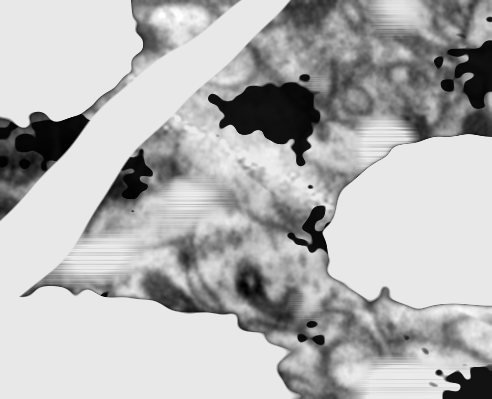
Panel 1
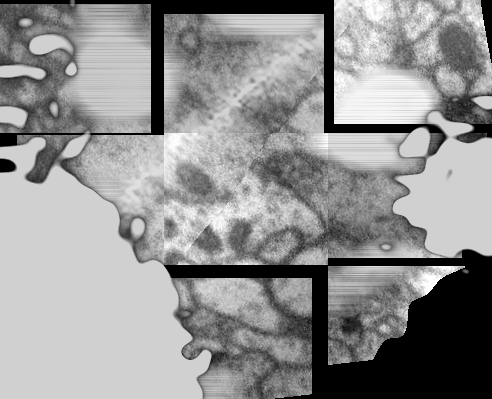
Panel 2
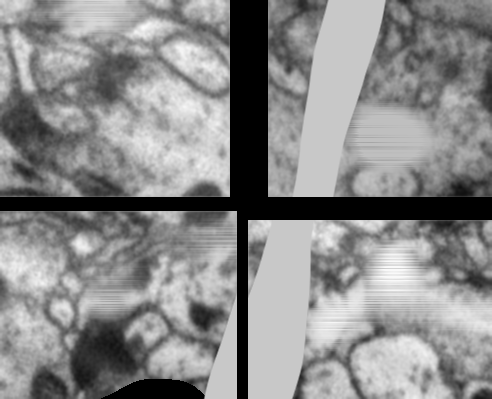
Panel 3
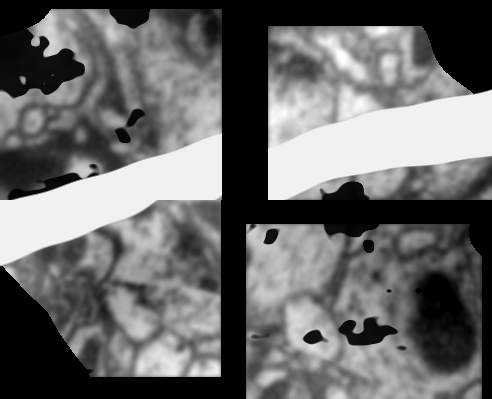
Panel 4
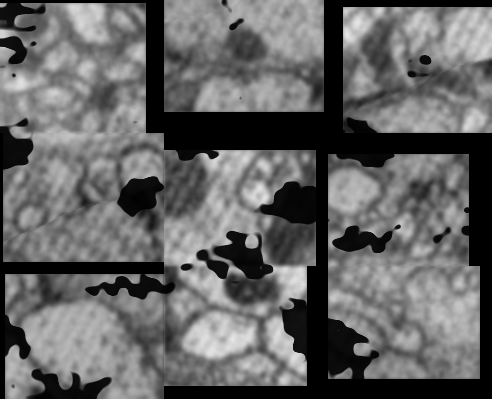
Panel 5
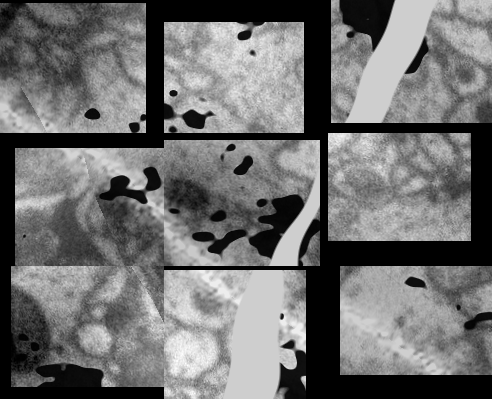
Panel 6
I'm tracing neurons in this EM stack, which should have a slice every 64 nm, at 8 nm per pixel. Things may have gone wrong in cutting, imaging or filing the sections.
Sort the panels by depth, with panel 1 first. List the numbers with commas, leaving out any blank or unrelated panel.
1, 2, 6, 5, 3, 4

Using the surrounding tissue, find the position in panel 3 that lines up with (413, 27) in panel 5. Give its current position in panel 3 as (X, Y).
(66, 122)

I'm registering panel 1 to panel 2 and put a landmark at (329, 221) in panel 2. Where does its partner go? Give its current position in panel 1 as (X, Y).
(387, 316)

